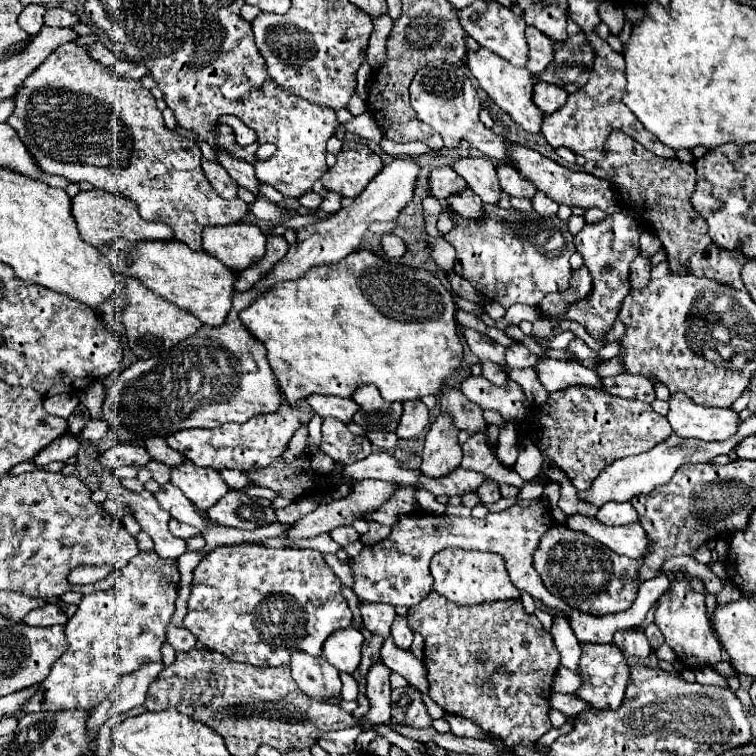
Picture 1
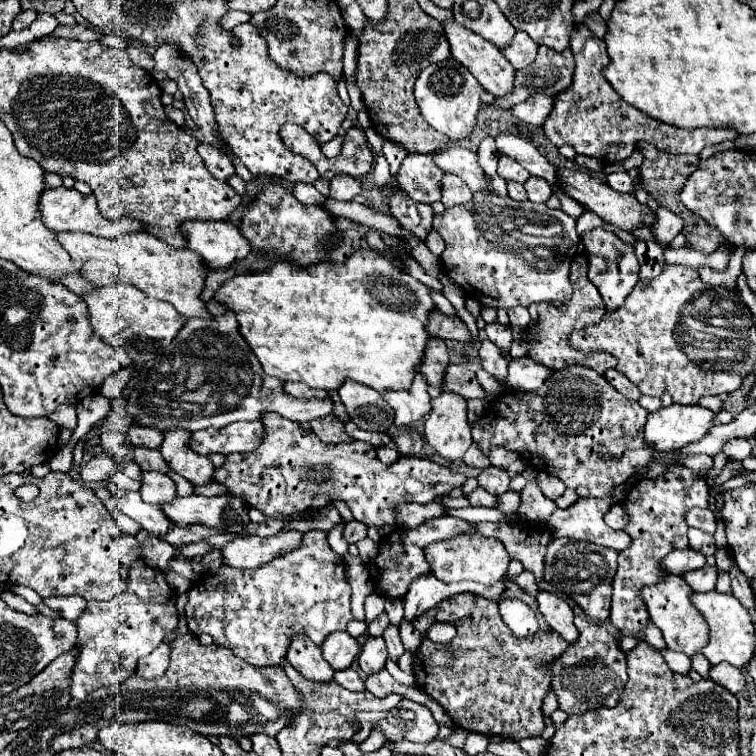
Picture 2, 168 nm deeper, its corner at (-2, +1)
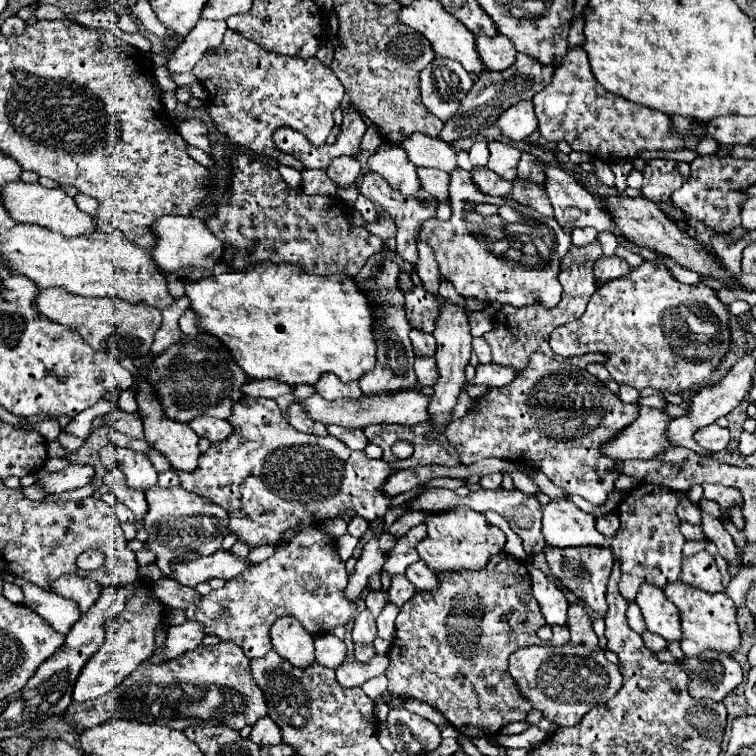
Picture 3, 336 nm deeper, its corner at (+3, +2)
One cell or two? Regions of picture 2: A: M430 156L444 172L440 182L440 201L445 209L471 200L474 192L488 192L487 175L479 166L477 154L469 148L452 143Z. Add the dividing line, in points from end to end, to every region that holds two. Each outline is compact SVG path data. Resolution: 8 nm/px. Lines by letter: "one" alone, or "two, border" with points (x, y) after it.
A: two, border (444, 173), (456, 175), (472, 192)

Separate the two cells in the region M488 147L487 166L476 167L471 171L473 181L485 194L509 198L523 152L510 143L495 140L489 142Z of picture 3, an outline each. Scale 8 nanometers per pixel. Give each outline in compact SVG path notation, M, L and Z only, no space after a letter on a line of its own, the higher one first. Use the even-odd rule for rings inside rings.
M491 141L488 143L489 161L487 166L497 173L501 179L513 182L517 178L517 167L523 152L512 144Z
M488 166L476 167L471 171L476 186L483 192L494 197L509 198L513 189L513 182L501 179Z

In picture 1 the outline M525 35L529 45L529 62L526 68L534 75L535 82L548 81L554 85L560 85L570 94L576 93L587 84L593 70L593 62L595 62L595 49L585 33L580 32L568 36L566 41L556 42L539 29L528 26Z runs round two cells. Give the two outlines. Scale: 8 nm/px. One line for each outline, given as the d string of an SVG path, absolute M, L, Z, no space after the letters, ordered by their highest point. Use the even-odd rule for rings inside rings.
M531 26L526 28L525 35L529 45L529 62L526 68L534 76L541 75L553 61L556 41Z
M585 33L568 36L566 41L556 42L554 58L546 72L534 76L535 82L548 81L560 85L570 94L582 89L593 70L595 49Z

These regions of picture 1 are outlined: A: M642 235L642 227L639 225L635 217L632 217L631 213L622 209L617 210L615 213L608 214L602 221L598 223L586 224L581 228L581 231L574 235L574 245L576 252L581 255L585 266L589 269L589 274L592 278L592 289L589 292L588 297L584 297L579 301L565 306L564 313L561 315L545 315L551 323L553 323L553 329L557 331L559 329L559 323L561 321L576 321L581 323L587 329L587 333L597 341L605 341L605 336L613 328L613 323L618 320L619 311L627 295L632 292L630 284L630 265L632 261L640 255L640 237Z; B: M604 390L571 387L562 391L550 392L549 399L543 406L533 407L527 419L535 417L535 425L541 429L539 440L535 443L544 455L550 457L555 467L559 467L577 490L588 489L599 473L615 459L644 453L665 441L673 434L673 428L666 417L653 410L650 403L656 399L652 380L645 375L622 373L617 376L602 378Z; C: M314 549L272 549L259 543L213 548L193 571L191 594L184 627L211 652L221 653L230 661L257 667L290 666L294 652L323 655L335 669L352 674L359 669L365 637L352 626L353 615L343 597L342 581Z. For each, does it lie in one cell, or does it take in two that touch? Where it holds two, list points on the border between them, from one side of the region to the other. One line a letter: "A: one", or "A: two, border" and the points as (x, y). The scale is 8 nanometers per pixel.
A: one
B: two, border (603, 390), (614, 396), (638, 399), (649, 404)
C: two, border (351, 626), (339, 628), (333, 632), (322, 645), (322, 653)

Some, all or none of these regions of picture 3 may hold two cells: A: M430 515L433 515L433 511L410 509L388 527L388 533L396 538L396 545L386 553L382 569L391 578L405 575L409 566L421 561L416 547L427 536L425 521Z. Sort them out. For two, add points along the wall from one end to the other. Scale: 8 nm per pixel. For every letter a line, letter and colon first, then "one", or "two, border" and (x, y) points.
A: two, border (424, 524), (415, 524), (404, 534), (396, 538)

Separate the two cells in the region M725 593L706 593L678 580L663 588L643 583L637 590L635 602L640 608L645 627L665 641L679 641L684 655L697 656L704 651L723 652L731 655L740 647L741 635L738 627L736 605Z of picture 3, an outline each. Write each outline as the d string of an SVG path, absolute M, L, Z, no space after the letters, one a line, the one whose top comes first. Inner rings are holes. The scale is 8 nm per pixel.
M678 580L663 587L666 598L674 603L680 613L683 636L679 640L684 655L697 656L704 651L723 652L731 655L740 647L741 635L738 627L736 605L725 593L706 593Z
M643 583L637 590L635 602L650 633L658 634L669 642L682 639L679 610L666 598L663 588Z

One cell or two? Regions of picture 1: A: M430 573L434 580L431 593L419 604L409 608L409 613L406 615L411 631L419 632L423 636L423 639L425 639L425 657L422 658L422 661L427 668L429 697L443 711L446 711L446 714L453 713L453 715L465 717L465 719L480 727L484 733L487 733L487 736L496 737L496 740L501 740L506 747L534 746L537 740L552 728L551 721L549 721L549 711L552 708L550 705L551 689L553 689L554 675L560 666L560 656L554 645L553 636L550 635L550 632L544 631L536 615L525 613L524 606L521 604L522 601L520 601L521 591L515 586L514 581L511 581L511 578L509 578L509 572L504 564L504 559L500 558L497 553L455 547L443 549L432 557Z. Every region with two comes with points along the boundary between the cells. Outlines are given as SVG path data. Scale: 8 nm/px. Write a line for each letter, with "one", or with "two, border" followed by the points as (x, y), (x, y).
A: two, border (432, 591), (457, 607), (473, 607), (496, 600), (519, 601)

